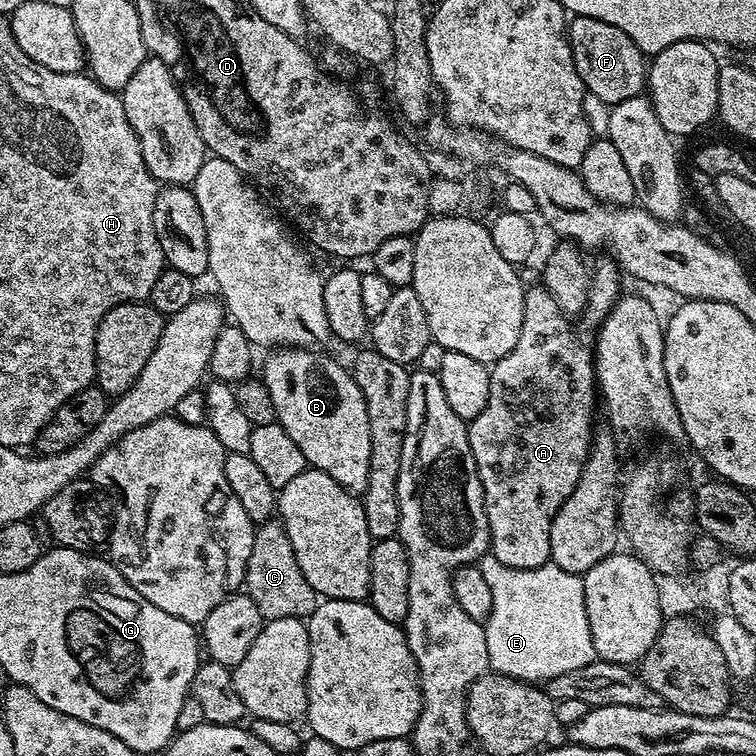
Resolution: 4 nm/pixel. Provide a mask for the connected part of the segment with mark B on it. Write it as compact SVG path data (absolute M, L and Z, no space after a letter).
M306 348L273 351L269 355L272 357L264 364L262 383L274 402L276 423L284 427L294 442L298 442L298 450L302 450L309 465L330 474L330 478L347 492L362 494L370 478L370 418L366 414L366 398L362 398L362 390L351 371L324 355L328 354Z

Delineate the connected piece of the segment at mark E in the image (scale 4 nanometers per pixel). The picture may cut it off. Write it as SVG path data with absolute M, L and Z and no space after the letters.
M492 553L482 556L478 566L489 583L493 597L491 614L484 622L489 669L497 675L510 676L531 683L547 682L559 674L576 670L595 661L593 638L584 619L584 581L579 573L562 570L554 563L541 567L518 568L506 566Z

